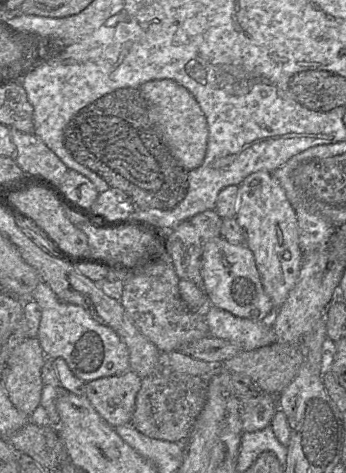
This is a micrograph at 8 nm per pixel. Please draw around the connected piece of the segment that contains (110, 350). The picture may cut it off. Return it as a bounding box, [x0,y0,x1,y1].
[29,282,130,383]

